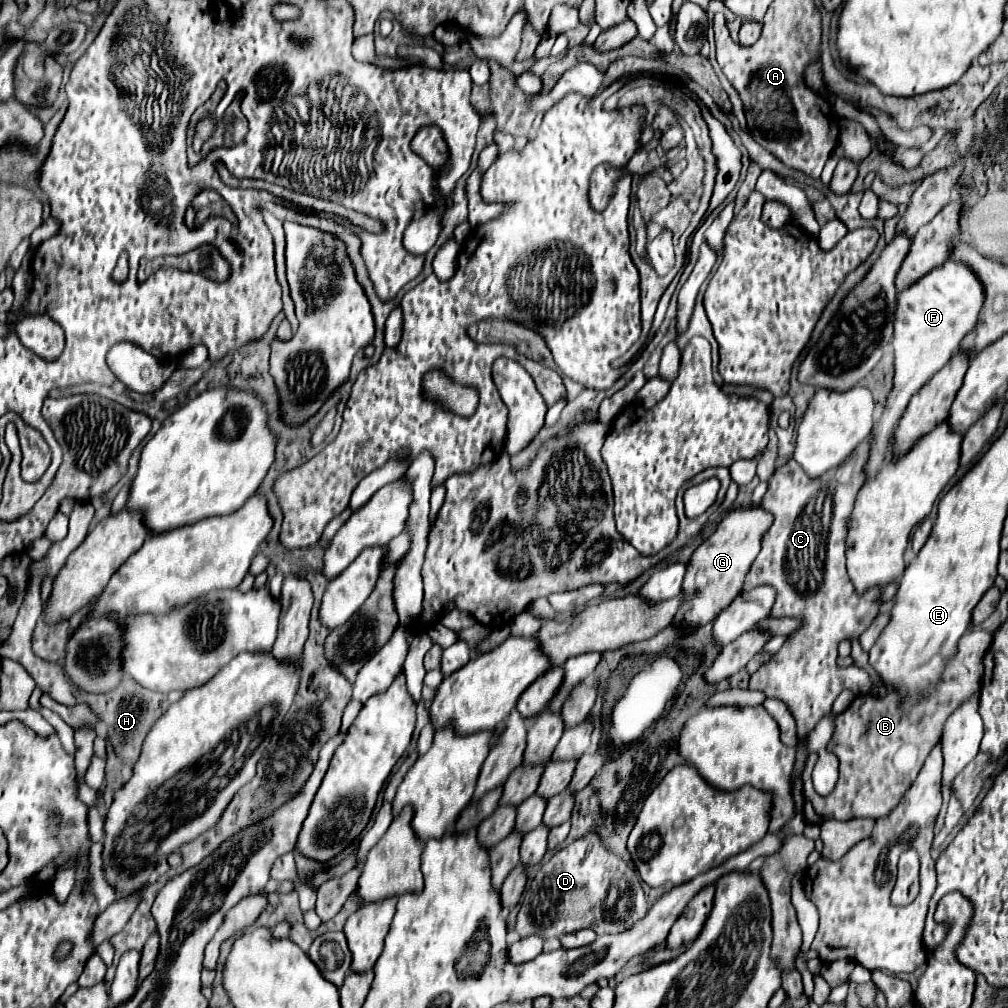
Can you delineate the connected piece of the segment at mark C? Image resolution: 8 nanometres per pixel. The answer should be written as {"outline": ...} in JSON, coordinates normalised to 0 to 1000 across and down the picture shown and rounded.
{"outline":[[[858,435],[856,440],[852,440],[848,444],[848,448],[838,458],[820,466],[820,470],[814,470],[813,474],[801,472],[799,466],[789,456],[783,456],[781,460],[777,460],[775,464],[769,466],[767,474],[763,476],[763,486],[755,498],[757,506],[761,506],[769,512],[769,518],[763,524],[763,528],[757,532],[755,548],[749,554],[745,565],[739,573],[737,585],[745,585],[755,579],[769,581],[771,595],[769,595],[765,611],[767,613],[789,611],[789,613],[797,615],[797,621],[795,621],[795,625],[791,625],[789,629],[783,631],[783,635],[777,639],[777,643],[771,649],[767,649],[767,653],[765,653],[765,657],[761,657],[761,661],[755,661],[749,669],[745,669],[743,685],[755,685],[761,692],[771,692],[771,694],[779,696],[791,716],[791,732],[805,726],[809,716],[813,716],[813,712],[816,712],[816,708],[824,706],[828,692],[836,685],[844,685],[846,688],[860,688],[864,685],[864,673],[857,664],[850,661],[847,662],[847,665],[846,663],[832,663],[828,657],[830,655],[830,639],[834,635],[854,631],[864,621],[864,617],[872,609],[872,595],[876,589],[876,581],[866,581],[858,589],[850,589],[842,571],[840,571],[840,563],[838,563],[840,514],[844,510],[844,498],[848,496],[848,490],[852,488],[852,484],[856,482],[856,478],[860,474],[858,462],[860,462],[862,446],[864,446],[862,435]]]}

